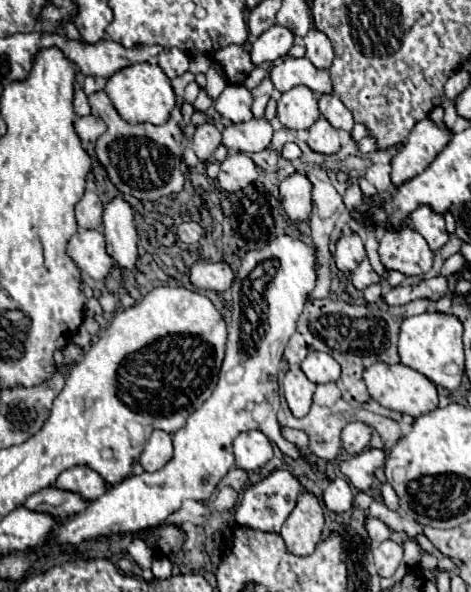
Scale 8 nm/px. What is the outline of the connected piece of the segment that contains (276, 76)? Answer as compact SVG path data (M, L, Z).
M305 57L287 59L287 61L283 61L275 67L257 65L255 71L251 71L251 75L247 75L245 87L253 89L263 79L271 79L275 89L281 91L281 93L293 89L295 85L305 85L305 87L309 87L311 91L317 91L317 93L331 93L333 91L329 73L321 71L321 69L315 69L313 63Z

